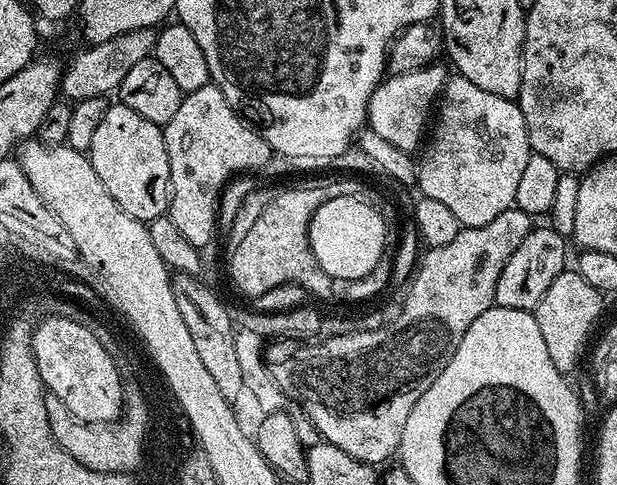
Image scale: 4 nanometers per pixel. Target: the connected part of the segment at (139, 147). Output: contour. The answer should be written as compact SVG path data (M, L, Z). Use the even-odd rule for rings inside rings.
M119 102L109 103L94 142L87 150L94 166L94 174L102 178L102 186L110 190L110 198L134 218L145 222L165 215L170 195L170 162L166 158L164 129L154 122L146 122L142 114Z

